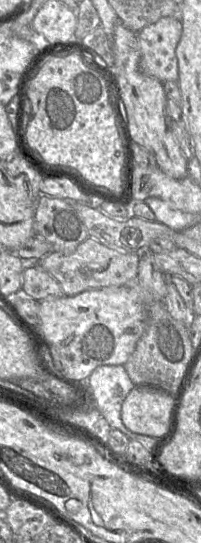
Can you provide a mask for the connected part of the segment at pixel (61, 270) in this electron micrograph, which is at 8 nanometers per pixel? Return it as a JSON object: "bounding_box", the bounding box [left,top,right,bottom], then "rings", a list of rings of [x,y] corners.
{"bounding_box":[36,237,139,296],"rings":[[[88,237],[73,252],[62,254],[52,251],[36,265],[41,266],[59,283],[63,295],[74,296],[91,289],[124,286],[136,278],[139,260],[139,254],[121,253],[106,247],[92,237]]]}

